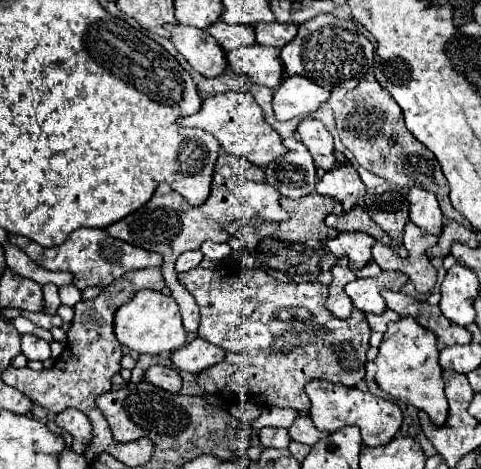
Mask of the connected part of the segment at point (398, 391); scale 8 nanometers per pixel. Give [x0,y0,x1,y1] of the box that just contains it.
[376,318,448,426]

